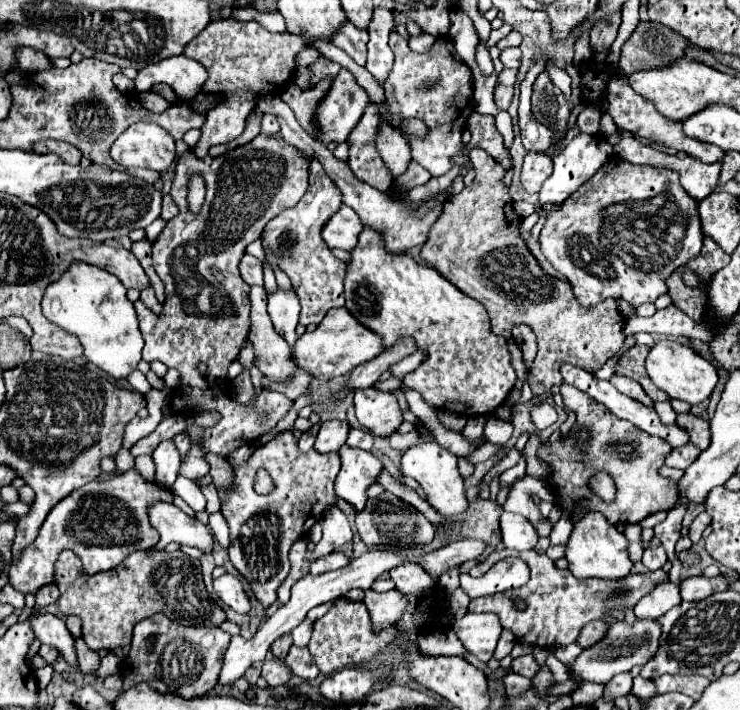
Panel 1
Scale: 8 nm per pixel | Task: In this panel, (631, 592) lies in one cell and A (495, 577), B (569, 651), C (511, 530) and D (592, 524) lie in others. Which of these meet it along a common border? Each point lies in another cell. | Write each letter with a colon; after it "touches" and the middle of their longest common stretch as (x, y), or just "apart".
A: touches (507, 590)
B: touches (564, 645)
C: touches (518, 550)
D: touches (595, 578)

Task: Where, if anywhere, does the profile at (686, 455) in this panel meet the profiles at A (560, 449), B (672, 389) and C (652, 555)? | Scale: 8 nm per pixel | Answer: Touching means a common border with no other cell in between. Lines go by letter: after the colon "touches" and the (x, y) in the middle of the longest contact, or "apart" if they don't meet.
A: touches (666, 456)
B: apart
C: apart

